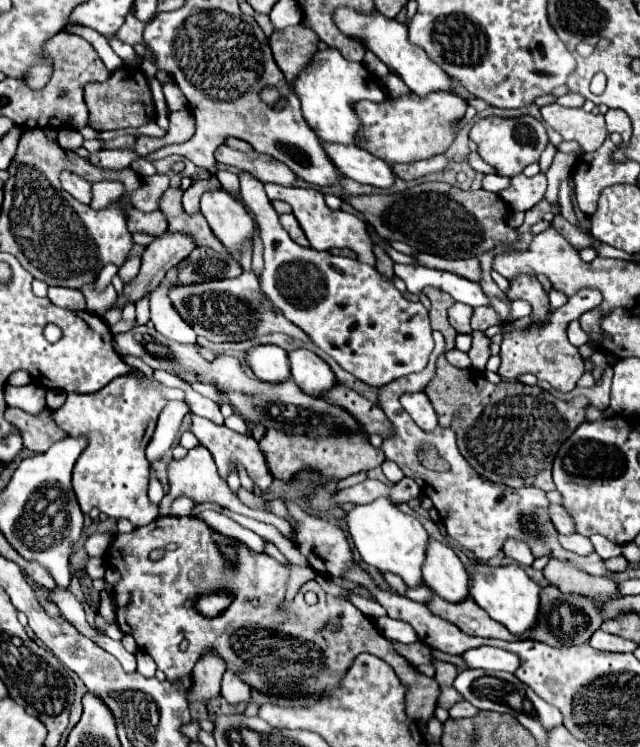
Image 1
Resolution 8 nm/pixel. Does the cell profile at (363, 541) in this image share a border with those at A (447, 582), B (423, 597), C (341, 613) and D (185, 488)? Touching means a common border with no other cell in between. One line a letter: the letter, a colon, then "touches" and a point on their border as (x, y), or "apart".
A: touches (425, 561)
B: touches (414, 588)
C: apart
D: apart

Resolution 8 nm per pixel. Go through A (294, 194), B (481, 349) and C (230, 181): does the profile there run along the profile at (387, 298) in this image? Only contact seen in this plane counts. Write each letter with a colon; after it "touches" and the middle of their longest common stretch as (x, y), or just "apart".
A: touches (364, 262)
B: apart
C: touches (238, 191)

